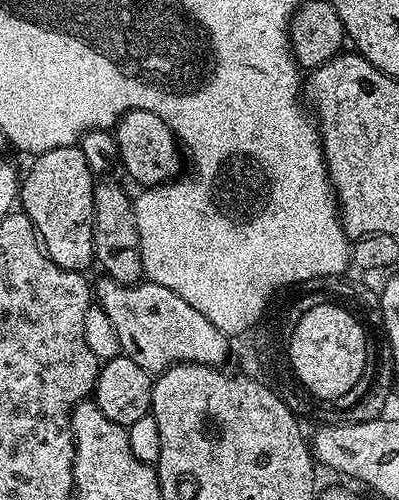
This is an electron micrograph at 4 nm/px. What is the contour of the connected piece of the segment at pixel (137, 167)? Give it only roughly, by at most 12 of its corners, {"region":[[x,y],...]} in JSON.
{"region":[[129,109],[112,132],[138,187],[183,172],[180,142],[152,111]]}

